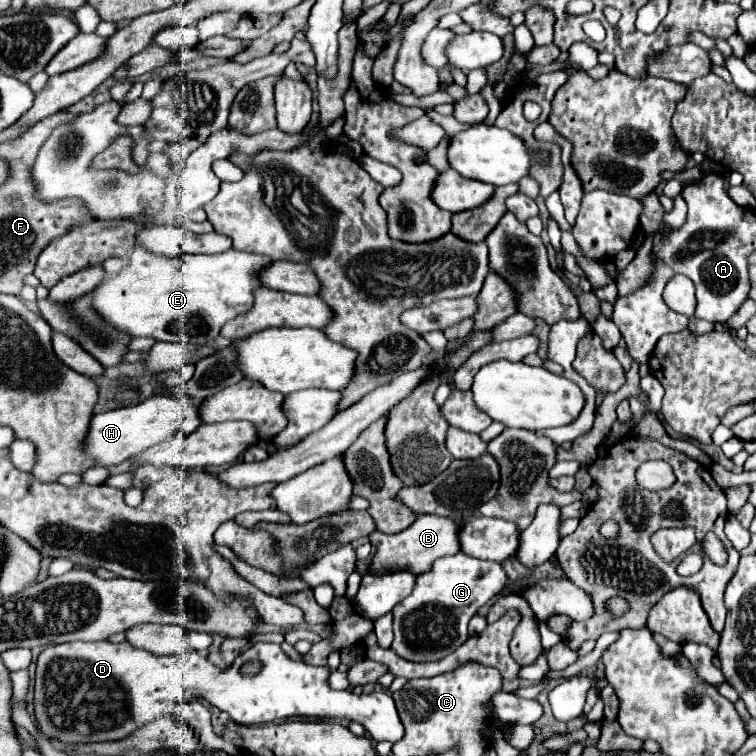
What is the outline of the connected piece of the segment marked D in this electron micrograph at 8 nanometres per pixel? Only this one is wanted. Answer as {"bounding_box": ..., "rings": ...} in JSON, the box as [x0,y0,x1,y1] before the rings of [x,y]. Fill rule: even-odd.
{"bounding_box":[34,641,404,745],"rings":[[[76,641],[76,643],[62,643],[62,645],[46,645],[46,647],[44,647],[44,651],[42,651],[42,653],[40,653],[40,655],[38,655],[38,661],[36,661],[36,687],[34,687],[34,713],[36,713],[36,721],[38,721],[38,729],[40,729],[40,733],[42,733],[42,735],[44,735],[44,737],[48,737],[48,739],[60,739],[60,741],[64,741],[64,743],[72,743],[72,745],[74,745],[74,743],[98,743],[98,741],[114,741],[114,737],[122,737],[122,739],[124,739],[124,737],[128,737],[128,735],[130,735],[130,733],[134,733],[134,731],[136,731],[136,729],[138,729],[138,727],[142,727],[142,725],[146,725],[146,723],[152,723],[152,721],[156,721],[156,719],[160,719],[160,717],[164,717],[164,715],[162,715],[162,716],[159,716],[159,717],[157,717],[157,718],[155,718],[155,719],[150,719],[150,707],[154,707],[154,705],[156,705],[156,703],[176,703],[176,701],[192,701],[192,699],[208,699],[208,701],[210,701],[210,703],[212,703],[212,705],[216,705],[216,707],[218,707],[218,709],[220,709],[220,711],[226,711],[226,713],[228,713],[228,715],[230,715],[230,717],[232,717],[232,719],[234,719],[234,721],[236,721],[236,723],[240,723],[240,725],[246,725],[246,727],[258,727],[258,725],[262,725],[262,723],[272,723],[272,721],[280,721],[280,719],[288,719],[288,717],[318,717],[318,719],[324,719],[324,717],[348,717],[348,719],[352,719],[352,721],[358,721],[358,723],[362,723],[362,725],[364,725],[364,727],[366,727],[366,731],[368,731],[368,733],[370,733],[370,737],[372,737],[372,739],[374,739],[374,741],[390,741],[390,743],[396,743],[396,741],[400,741],[400,739],[402,739],[402,737],[404,737],[404,725],[402,725],[402,721],[400,721],[400,717],[398,717],[398,711],[396,711],[396,707],[394,707],[394,699],[392,699],[392,697],[390,697],[390,695],[388,695],[388,693],[384,693],[384,691],[374,691],[374,693],[368,693],[368,695],[354,695],[354,693],[350,693],[350,691],[334,691],[334,689],[330,689],[330,687],[328,687],[328,675],[330,675],[330,669],[328,669],[328,667],[312,667],[312,665],[306,665],[306,663],[302,663],[302,661],[292,661],[292,659],[290,659],[290,657],[288,657],[288,655],[286,655],[286,653],[284,653],[284,651],[282,651],[282,649],[280,649],[280,645],[272,645],[272,643],[256,643],[256,645],[252,645],[252,647],[250,647],[250,649],[246,649],[246,651],[244,651],[244,653],[240,653],[240,655],[238,655],[238,657],[236,657],[236,661],[234,661],[234,665],[232,665],[232,667],[230,667],[230,669],[226,669],[226,671],[220,671],[220,669],[216,669],[216,667],[214,667],[214,665],[212,665],[212,663],[210,663],[210,661],[208,661],[208,659],[206,659],[206,657],[202,657],[202,655],[200,655],[200,653],[196,653],[196,651],[188,651],[188,653],[180,653],[180,655],[154,655],[154,653],[150,653],[150,651],[144,651],[144,649],[136,649],[136,647],[132,647],[132,645],[130,645],[130,643],[128,643],[128,641],[124,641],[124,643],[110,643],[110,641],[94,641],[94,643],[84,643],[84,641]],[[250,661],[258,661],[258,663],[260,663],[260,671],[258,671],[258,673],[254,673],[254,675],[246,675],[246,673],[242,673],[242,665],[244,665],[244,663],[250,663]]]}

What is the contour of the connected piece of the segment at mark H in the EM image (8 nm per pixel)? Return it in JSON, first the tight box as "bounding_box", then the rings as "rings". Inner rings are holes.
{"bounding_box":[86,393,204,467],"rings":[[[186,393],[180,395],[156,395],[146,399],[144,403],[138,403],[134,407],[122,407],[106,413],[94,415],[86,439],[86,453],[96,461],[100,467],[110,467],[116,463],[122,463],[152,445],[172,437],[174,433],[194,433],[204,421],[200,419],[200,401],[192,399]]]}

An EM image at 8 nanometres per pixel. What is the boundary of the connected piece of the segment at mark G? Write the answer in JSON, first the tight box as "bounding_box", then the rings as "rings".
{"bounding_box":[391,553,506,661],"rings":[[[456,553],[450,557],[442,557],[434,563],[432,571],[420,575],[412,595],[404,601],[400,601],[394,607],[394,643],[391,648],[404,659],[412,661],[436,661],[444,655],[450,655],[456,651],[466,639],[468,639],[468,621],[482,605],[486,605],[492,597],[500,595],[506,589],[506,571],[496,561],[482,561],[476,557],[470,557],[466,553]]]}

